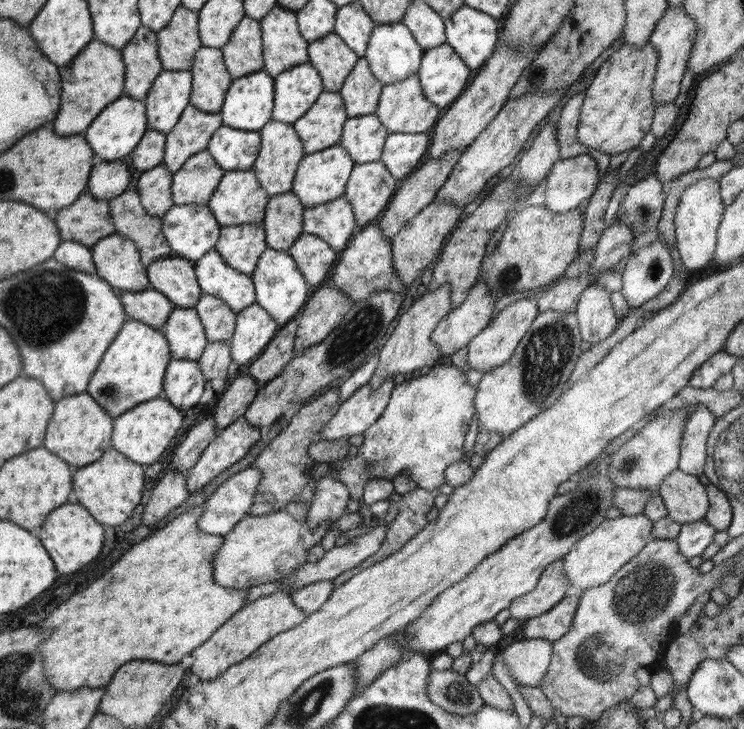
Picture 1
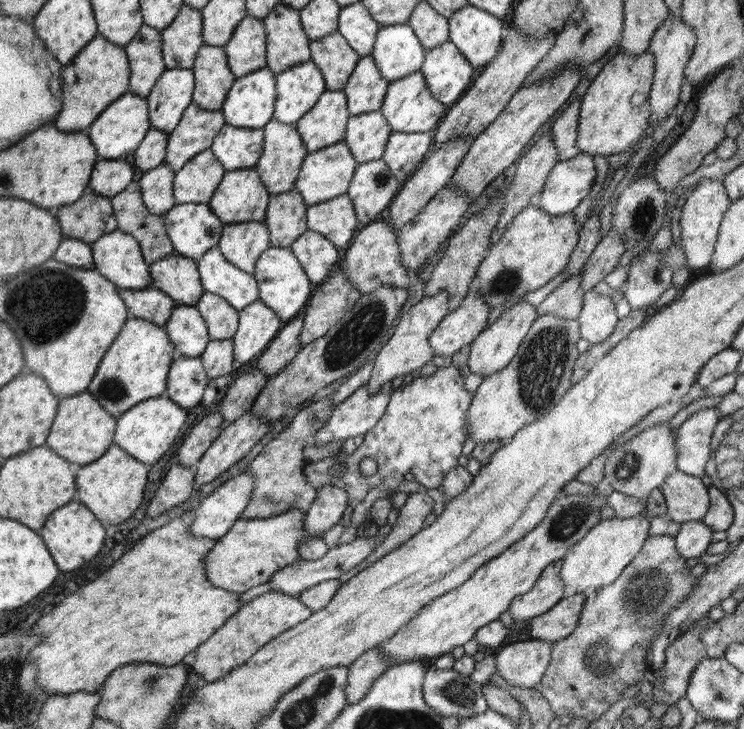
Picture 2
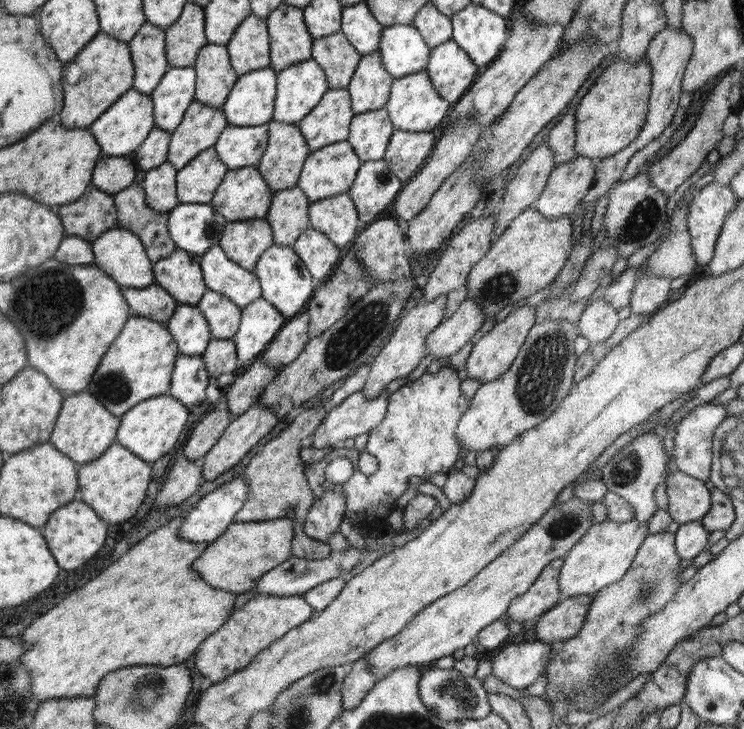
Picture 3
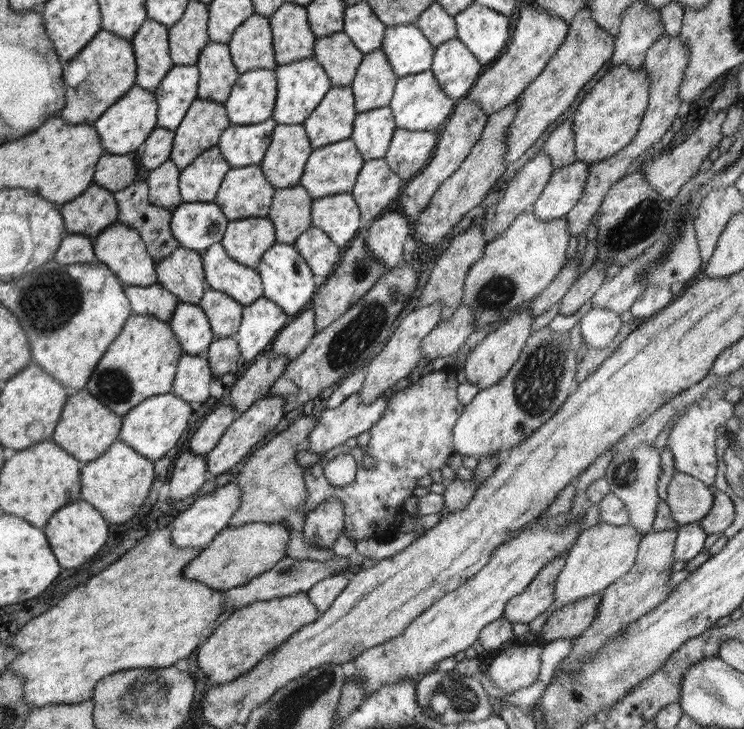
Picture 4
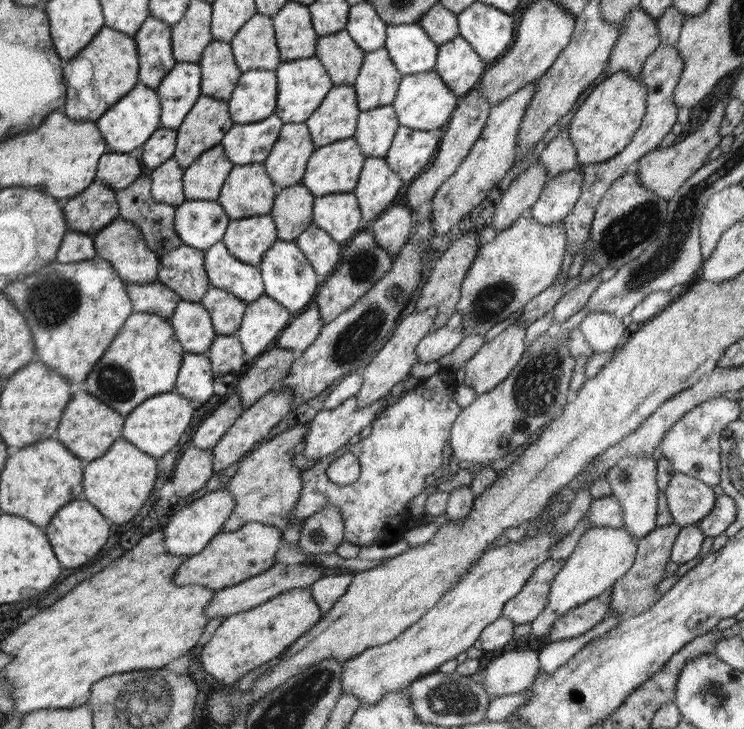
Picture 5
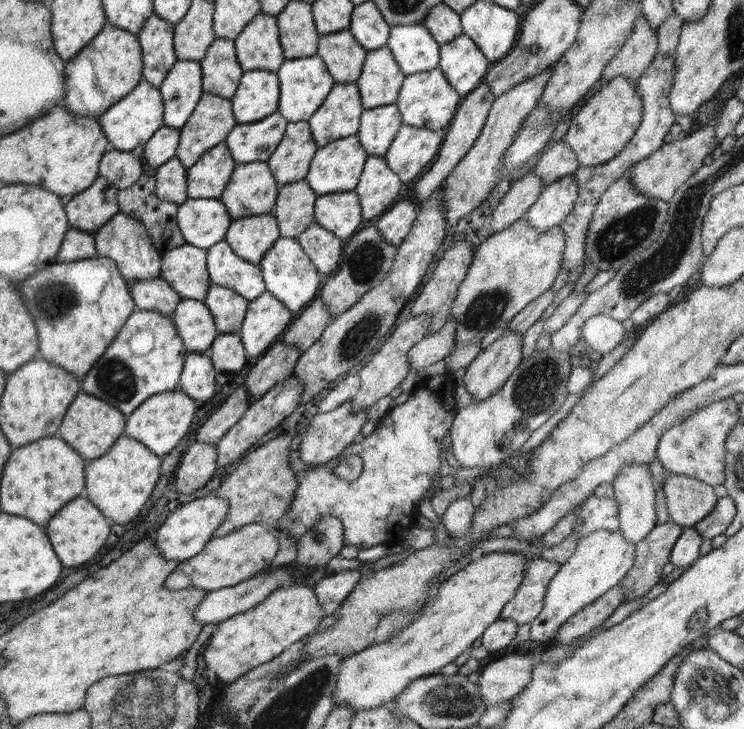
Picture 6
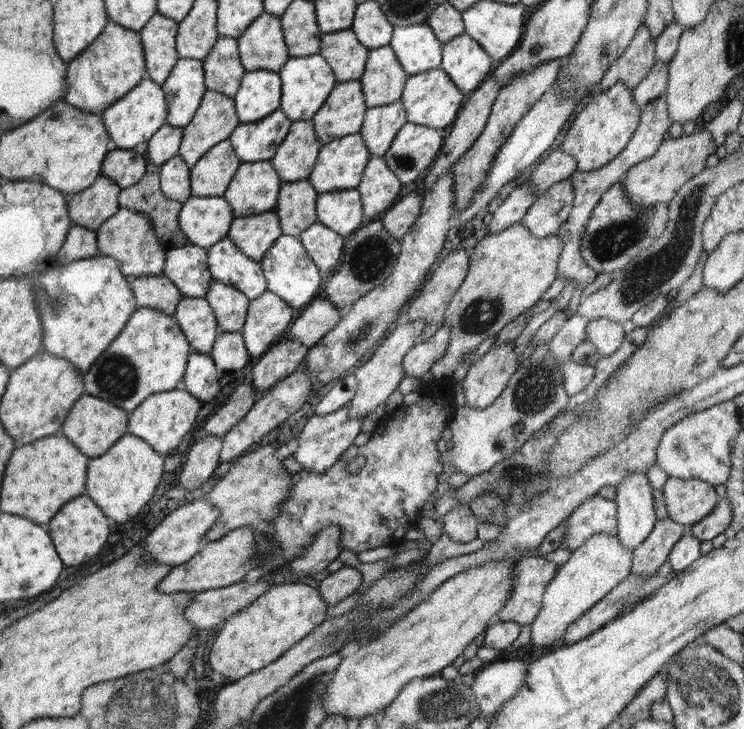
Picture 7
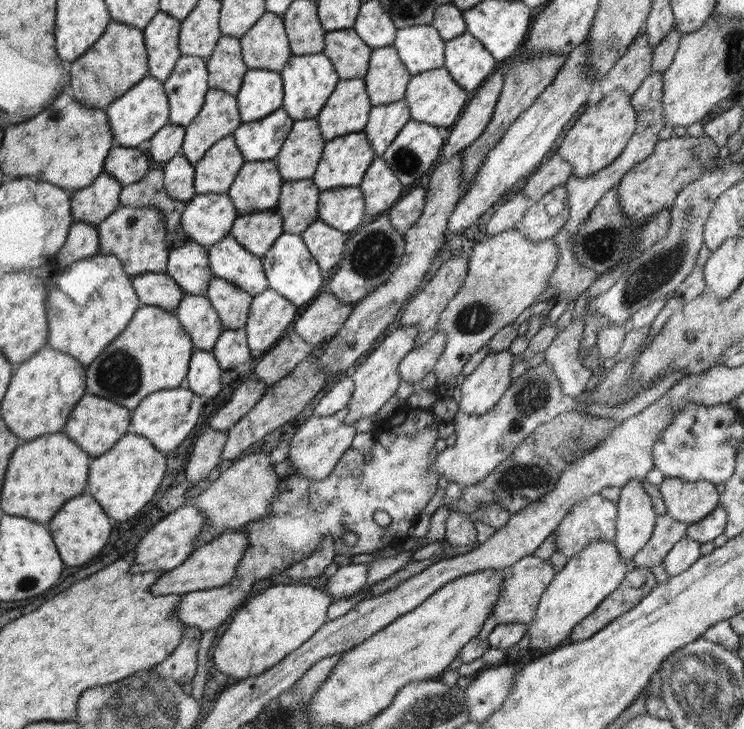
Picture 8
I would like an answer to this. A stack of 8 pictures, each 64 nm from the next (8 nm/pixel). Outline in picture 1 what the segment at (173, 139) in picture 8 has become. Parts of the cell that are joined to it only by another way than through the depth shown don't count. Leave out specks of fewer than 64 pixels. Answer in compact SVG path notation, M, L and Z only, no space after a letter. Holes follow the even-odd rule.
M150 129L142 135L136 148L132 150L132 168L147 171L162 164L166 134Z

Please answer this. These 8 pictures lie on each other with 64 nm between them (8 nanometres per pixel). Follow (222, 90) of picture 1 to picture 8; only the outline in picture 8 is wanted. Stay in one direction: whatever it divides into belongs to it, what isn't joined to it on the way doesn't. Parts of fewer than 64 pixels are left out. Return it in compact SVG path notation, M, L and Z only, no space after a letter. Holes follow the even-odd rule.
M222 35L211 56L206 60L208 86L236 96L248 70L242 57L240 40Z

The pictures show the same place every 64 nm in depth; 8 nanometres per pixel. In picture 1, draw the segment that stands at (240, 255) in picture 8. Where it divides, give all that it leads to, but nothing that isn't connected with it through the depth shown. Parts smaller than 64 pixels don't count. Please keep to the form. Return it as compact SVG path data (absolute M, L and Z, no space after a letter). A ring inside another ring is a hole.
M214 248L193 265L202 292L223 300L235 313L255 303L251 277L224 263Z

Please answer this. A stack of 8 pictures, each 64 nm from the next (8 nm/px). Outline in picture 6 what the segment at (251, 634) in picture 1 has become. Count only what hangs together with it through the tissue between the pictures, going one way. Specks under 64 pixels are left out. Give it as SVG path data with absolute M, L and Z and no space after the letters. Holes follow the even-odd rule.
M296 584L274 590L254 608L217 625L204 652L212 679L220 678L220 686L232 684L250 669L275 659L285 648L314 634L324 617L312 586Z

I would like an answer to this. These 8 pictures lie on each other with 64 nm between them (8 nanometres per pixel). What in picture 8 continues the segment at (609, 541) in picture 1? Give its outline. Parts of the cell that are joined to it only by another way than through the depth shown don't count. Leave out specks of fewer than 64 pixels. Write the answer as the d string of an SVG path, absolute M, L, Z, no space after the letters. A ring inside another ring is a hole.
M596 540L567 559L566 566L555 573L552 582L542 594L537 613L528 625L532 648L552 648L570 636L575 624L594 612L606 596L610 596L624 580L631 566L625 563L615 542Z

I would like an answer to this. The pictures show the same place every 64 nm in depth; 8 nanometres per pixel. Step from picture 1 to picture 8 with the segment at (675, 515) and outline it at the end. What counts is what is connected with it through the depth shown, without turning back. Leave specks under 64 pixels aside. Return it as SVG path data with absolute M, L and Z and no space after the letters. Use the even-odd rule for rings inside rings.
M665 478L659 490L666 513L688 526L703 520L720 505L720 494L715 485L706 480L688 482L679 478Z

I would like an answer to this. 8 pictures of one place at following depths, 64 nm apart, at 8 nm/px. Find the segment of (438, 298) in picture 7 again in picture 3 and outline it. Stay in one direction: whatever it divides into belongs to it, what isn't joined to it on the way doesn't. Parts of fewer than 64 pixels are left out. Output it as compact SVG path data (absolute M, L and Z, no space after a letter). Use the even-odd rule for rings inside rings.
M480 217L465 225L448 239L447 250L444 250L444 254L442 254L440 261L436 264L434 271L428 278L421 299L423 302L430 302L437 296L446 296L447 307L445 308L444 319L452 316L452 313L461 305L461 302L467 299L467 280L470 271L488 253L488 249L494 241L492 238L494 223L495 217Z

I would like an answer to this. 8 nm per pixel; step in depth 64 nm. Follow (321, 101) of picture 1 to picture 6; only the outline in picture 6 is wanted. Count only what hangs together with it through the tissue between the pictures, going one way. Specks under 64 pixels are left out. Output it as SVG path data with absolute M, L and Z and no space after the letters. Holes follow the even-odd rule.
M334 83L320 108L307 121L317 146L357 134L362 112L357 83Z

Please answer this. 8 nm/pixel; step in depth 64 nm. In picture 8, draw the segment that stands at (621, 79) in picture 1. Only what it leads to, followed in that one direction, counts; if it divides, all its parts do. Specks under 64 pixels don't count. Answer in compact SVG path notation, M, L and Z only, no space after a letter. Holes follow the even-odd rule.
M616 88L602 97L596 106L588 107L588 110L576 120L576 124L568 130L568 134L562 140L557 153L572 165L576 176L584 178L614 162L627 145L635 127L636 112L631 97L621 88Z

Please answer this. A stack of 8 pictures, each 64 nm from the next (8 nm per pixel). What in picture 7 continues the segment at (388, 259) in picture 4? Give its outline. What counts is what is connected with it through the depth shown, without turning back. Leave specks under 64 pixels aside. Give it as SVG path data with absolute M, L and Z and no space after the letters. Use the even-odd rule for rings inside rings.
M409 193L383 213L380 218L383 227L394 238L401 239L413 226L421 211L422 196Z

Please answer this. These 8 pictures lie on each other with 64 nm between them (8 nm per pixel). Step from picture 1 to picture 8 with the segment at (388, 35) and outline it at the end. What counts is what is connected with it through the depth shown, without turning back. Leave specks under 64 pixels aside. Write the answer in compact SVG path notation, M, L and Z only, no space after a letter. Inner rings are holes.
M431 25L397 28L393 46L412 75L444 67L445 41Z

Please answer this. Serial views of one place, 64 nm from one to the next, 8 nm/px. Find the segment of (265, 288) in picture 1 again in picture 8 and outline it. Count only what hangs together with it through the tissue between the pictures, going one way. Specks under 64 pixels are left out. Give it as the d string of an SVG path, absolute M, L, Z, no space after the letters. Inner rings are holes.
M282 233L270 247L270 251L261 258L269 288L289 300L297 307L314 300L324 284L318 263L310 255L301 235Z

